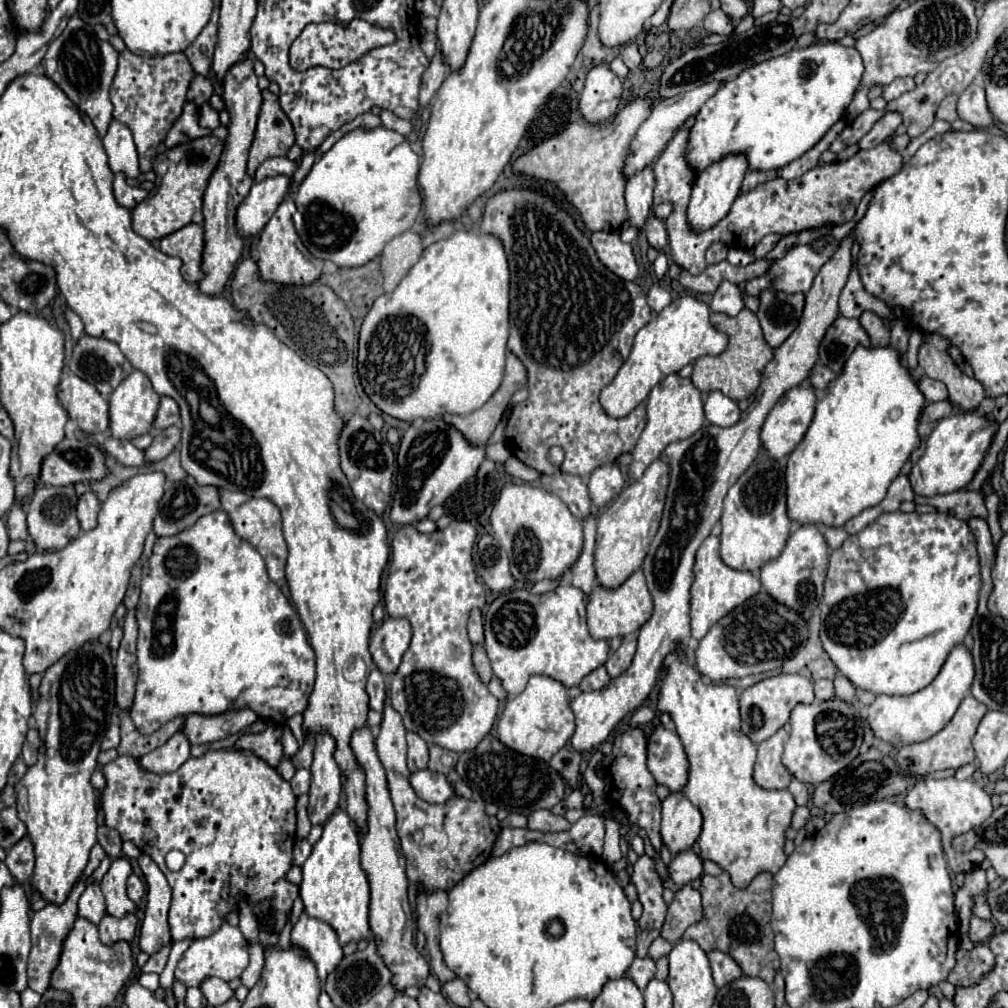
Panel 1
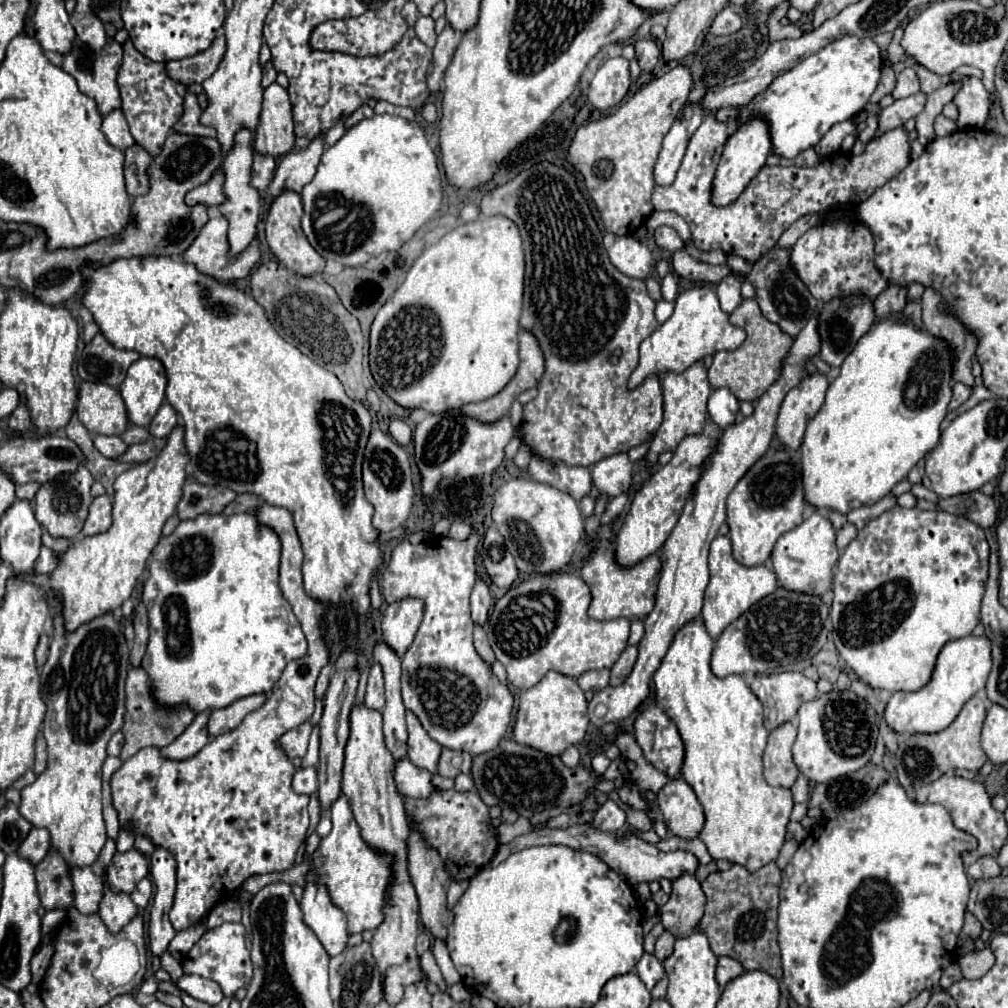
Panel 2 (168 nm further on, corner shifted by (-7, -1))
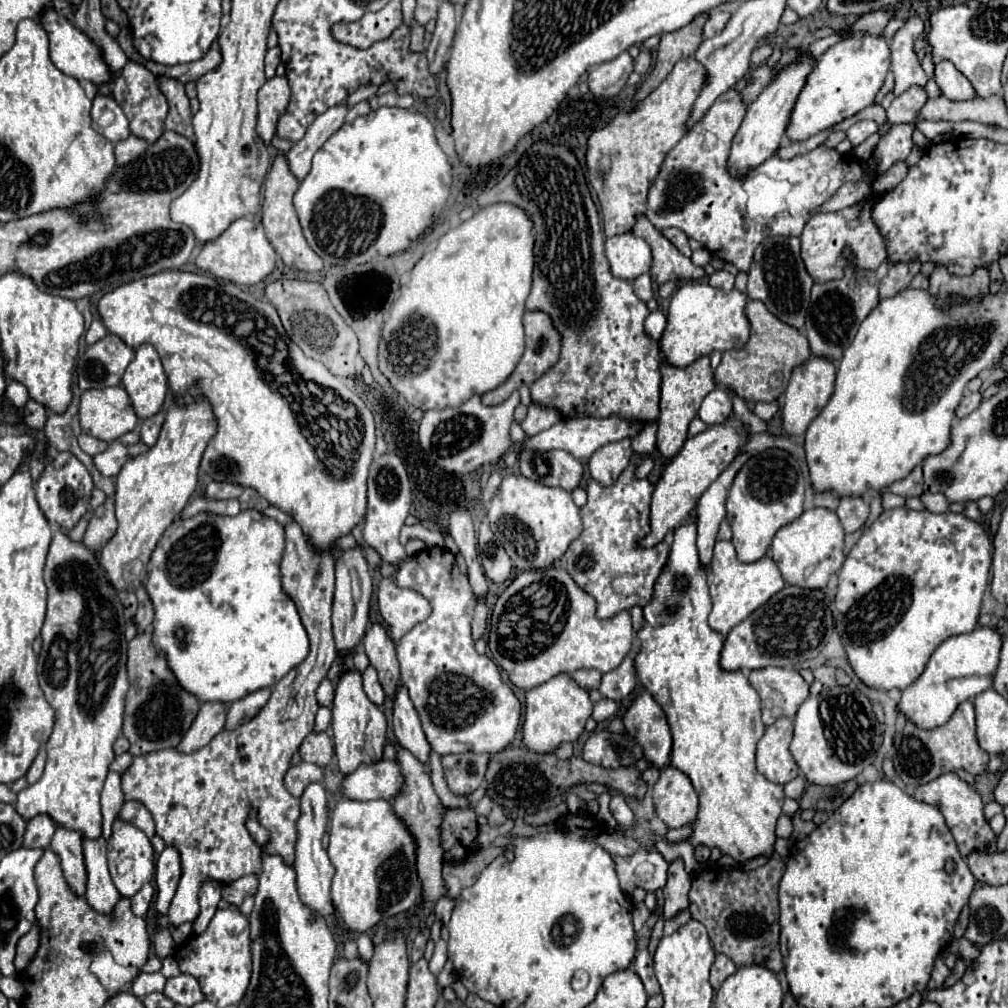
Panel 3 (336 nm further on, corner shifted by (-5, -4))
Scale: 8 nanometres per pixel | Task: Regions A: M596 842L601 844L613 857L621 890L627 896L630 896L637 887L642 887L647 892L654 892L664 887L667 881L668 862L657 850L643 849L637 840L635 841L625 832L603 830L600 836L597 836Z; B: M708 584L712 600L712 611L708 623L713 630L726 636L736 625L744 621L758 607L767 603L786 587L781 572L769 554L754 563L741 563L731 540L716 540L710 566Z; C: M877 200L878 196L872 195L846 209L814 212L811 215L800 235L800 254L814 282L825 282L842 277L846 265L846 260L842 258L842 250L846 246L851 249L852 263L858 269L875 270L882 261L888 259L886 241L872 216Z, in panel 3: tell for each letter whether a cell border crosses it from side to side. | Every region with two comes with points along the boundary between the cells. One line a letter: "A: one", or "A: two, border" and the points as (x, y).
A: one
B: one
C: one

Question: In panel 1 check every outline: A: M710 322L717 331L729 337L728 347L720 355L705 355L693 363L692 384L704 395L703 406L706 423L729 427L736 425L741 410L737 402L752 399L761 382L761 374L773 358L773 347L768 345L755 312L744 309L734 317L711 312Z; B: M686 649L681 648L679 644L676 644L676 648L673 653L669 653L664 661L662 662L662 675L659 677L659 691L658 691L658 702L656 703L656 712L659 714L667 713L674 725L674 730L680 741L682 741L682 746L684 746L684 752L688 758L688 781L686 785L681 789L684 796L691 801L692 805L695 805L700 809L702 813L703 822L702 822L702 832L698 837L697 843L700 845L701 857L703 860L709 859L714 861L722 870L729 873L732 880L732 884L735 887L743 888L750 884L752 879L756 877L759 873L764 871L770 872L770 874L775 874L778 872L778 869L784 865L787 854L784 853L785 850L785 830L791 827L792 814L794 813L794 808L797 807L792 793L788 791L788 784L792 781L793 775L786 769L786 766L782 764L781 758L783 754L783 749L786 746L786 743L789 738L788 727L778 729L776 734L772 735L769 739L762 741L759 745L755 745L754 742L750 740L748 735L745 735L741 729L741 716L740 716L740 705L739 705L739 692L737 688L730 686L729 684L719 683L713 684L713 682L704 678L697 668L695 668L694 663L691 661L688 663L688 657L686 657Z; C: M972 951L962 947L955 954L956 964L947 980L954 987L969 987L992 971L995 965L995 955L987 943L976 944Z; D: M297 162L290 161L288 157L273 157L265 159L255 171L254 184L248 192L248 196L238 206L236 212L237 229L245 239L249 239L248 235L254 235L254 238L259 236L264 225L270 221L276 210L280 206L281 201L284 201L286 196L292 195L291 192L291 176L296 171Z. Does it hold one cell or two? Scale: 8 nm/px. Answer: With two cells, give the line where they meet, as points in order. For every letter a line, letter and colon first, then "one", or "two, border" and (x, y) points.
A: two, border (704, 395), (711, 390), (717, 389), (736, 402)
B: two, border (757, 746), (756, 759), (752, 770), (753, 779), (764, 788), (787, 788)
C: one
D: two, border (290, 176), (287, 174), (276, 174), (254, 182)

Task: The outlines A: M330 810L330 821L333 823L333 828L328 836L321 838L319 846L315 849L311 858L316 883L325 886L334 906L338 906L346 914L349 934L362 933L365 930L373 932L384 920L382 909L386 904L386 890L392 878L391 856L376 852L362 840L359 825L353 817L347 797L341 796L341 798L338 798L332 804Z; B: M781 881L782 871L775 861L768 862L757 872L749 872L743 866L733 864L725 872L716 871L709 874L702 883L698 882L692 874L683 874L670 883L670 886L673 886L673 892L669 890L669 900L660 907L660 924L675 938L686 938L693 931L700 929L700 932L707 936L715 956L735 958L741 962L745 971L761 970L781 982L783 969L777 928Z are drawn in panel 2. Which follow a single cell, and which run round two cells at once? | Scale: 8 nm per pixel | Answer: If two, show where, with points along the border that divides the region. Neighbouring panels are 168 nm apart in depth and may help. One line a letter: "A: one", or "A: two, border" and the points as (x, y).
A: one
B: two, border (701, 883), (700, 888), (704, 893), (705, 903), (698, 928)

